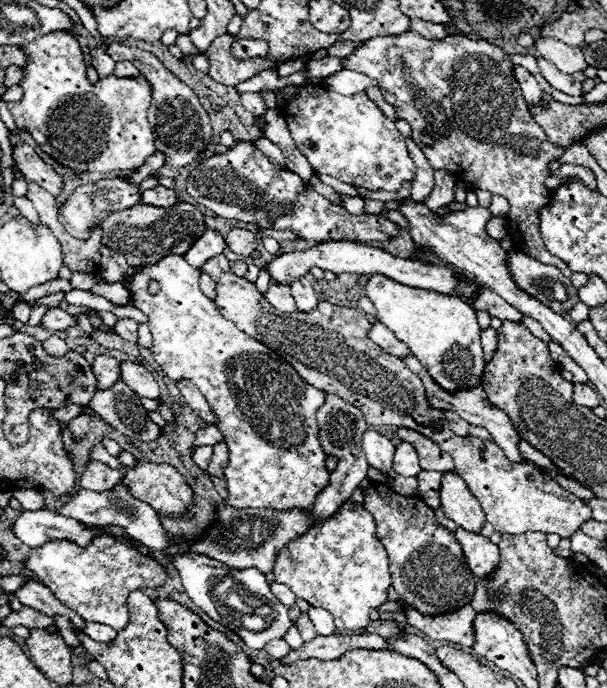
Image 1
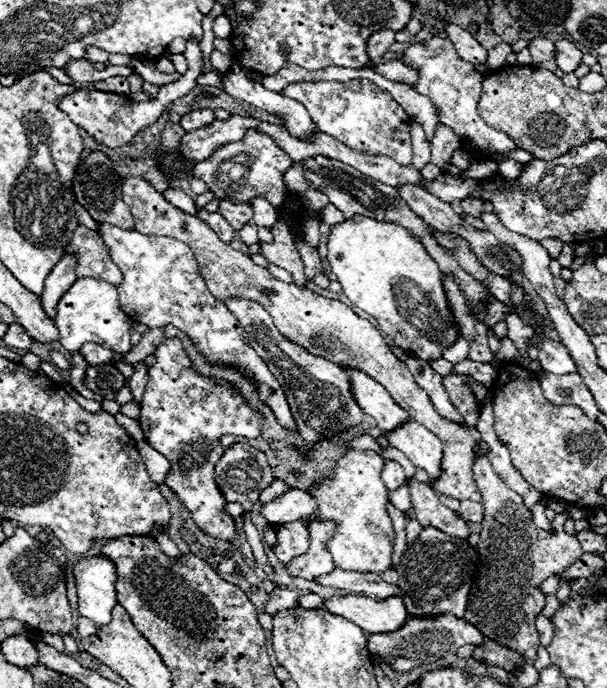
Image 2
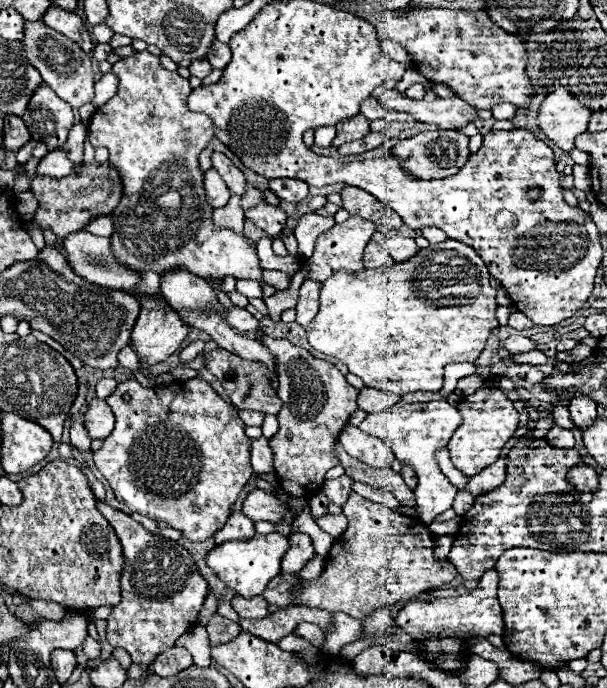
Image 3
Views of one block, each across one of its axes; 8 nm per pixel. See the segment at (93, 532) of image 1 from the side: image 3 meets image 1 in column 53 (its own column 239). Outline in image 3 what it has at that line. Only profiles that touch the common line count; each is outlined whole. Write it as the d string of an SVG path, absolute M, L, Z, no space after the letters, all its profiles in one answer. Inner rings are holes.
M234 512L226 520L226 524L214 534L214 540L216 544L224 544L228 540L250 540L252 536L256 536L254 522L248 520L248 516L244 516L242 512Z

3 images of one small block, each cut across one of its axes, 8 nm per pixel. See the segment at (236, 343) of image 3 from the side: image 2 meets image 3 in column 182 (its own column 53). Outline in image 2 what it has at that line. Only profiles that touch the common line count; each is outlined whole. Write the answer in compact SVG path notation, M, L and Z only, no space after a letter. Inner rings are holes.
M64 256L60 260L60 264L56 264L56 268L48 274L48 280L44 284L44 292L40 294L42 308L50 318L56 316L58 300L72 286L72 282L76 282L76 258Z

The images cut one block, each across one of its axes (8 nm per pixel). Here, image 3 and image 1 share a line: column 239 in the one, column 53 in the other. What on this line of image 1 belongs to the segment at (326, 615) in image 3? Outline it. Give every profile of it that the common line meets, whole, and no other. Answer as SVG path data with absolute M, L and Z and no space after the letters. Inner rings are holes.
M22 608L18 612L10 612L4 622L5 627L12 628L16 626L26 626L26 628L46 628L54 624L50 616L44 616L42 612L36 612L34 608Z

